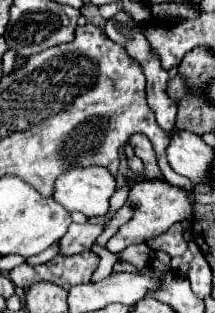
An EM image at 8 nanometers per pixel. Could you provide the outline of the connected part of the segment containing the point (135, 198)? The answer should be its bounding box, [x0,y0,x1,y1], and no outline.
[106,179,190,253]

